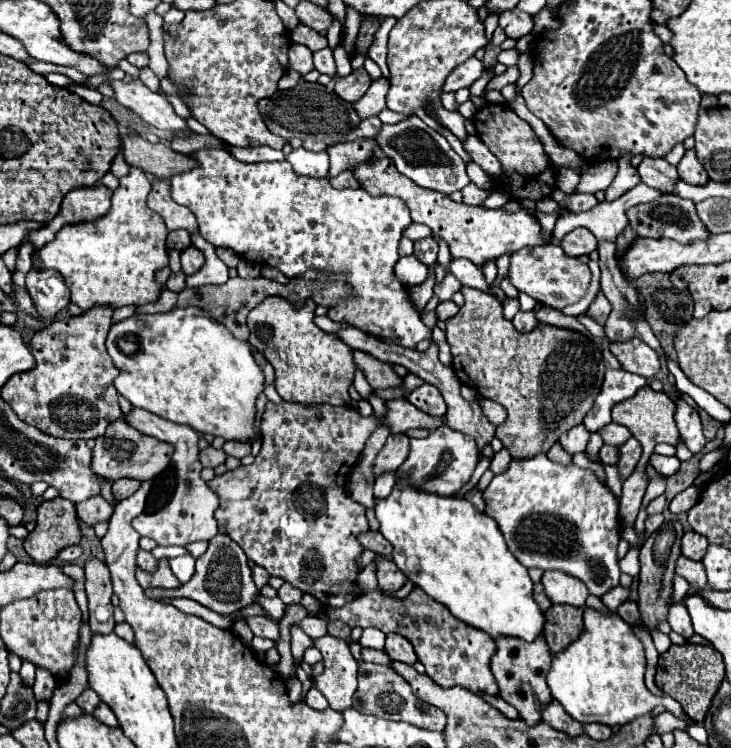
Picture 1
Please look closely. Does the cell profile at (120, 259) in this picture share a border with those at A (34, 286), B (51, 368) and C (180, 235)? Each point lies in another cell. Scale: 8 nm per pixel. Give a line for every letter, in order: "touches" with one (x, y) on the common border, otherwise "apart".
A: touches (60, 274)
B: touches (99, 307)
C: touches (165, 241)

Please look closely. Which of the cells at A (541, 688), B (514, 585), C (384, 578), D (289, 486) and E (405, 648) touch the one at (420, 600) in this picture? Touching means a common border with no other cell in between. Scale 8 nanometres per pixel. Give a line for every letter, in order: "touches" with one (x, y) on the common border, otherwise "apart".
A: touches (492, 671)
B: touches (453, 614)
C: touches (382, 592)
D: touches (344, 604)
E: touches (408, 642)

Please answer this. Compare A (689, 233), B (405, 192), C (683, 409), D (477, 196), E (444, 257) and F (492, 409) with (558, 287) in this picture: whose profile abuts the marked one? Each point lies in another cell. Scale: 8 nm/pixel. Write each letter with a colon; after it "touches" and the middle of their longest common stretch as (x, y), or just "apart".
A: apart
B: touches (531, 247)
C: apart
D: apart
E: apart
F: apart

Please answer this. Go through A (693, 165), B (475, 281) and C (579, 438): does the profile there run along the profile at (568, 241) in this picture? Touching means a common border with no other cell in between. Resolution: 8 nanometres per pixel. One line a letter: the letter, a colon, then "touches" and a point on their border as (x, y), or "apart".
A: apart
B: apart
C: apart

